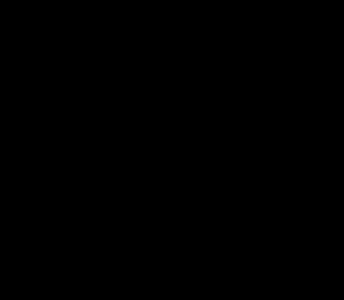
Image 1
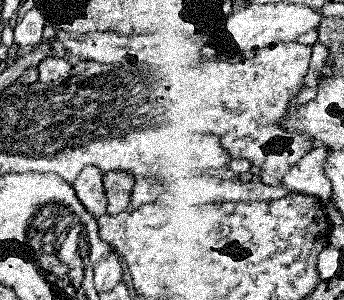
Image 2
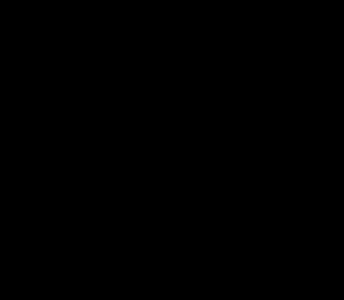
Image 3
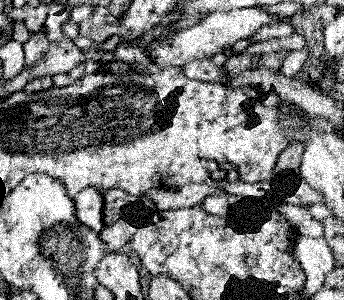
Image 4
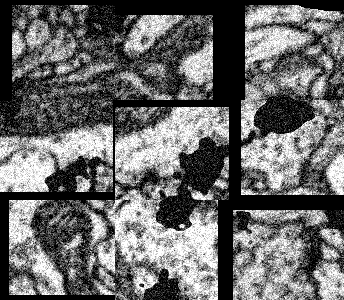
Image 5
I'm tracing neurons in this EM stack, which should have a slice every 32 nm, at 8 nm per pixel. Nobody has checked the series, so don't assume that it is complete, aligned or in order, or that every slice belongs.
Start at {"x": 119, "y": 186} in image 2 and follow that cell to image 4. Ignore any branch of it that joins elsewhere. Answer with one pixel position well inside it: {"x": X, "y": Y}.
{"x": 116, "y": 201}

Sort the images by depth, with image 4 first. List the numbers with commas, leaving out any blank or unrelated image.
4, 5, 2

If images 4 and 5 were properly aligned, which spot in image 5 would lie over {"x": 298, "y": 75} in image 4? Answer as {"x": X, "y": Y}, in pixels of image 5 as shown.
{"x": 324, "y": 94}

